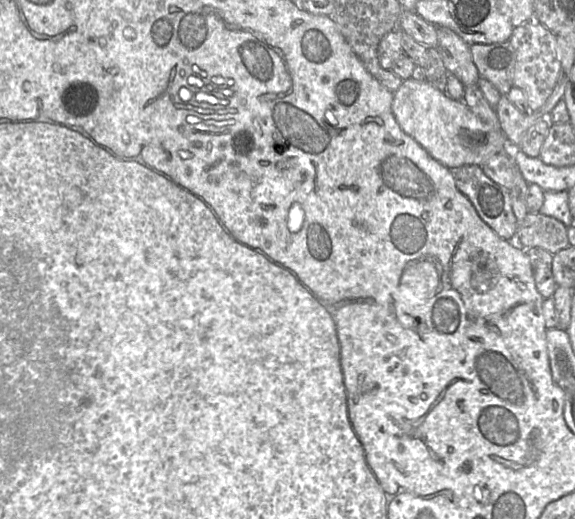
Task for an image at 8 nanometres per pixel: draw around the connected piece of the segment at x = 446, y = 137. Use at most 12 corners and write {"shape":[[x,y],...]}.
{"shape":[[428,81],[394,92],[400,128],[449,169],[508,140]]}

